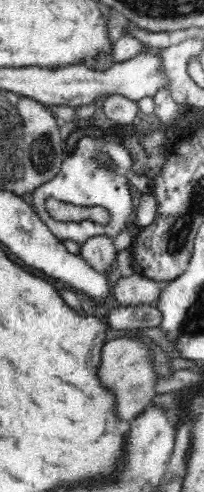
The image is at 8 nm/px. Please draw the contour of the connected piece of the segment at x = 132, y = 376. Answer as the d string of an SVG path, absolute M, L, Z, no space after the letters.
M113 339L105 343L104 357L100 369L101 381L117 394L117 411L126 421L134 421L150 407L156 395L156 371L154 355L150 347L136 339Z

